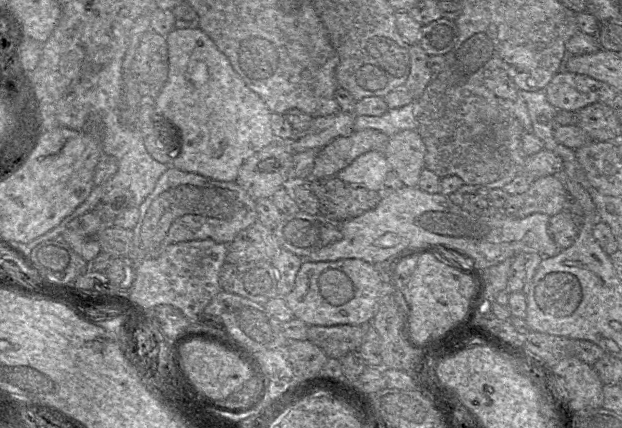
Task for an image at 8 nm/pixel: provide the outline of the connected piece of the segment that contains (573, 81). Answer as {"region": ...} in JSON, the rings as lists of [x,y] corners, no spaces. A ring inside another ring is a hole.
{"region":[[[557,72],[545,87],[548,102],[557,110],[578,112],[599,102],[600,82],[586,75]]]}

